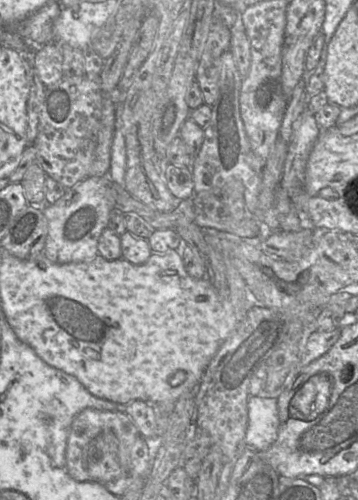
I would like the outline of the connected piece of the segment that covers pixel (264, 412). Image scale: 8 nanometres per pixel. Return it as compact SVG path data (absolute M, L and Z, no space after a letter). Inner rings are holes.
M249 395L244 445L256 451L268 450L277 439L279 425L277 398Z

